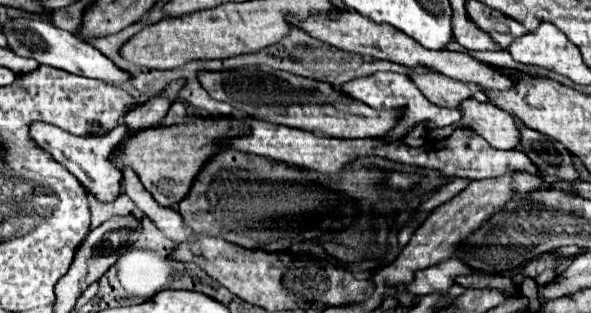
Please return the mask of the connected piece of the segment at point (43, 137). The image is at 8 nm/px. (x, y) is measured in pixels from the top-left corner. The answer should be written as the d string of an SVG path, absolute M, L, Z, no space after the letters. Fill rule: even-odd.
M34 122L34 126L30 126L30 136L34 138L34 142L46 150L56 162L60 162L62 166L66 166L96 198L100 198L102 202L110 202L120 194L120 180L122 174L108 162L110 150L120 142L120 138L124 138L130 132L128 126L120 124L114 130L110 130L110 134L98 138L98 136L74 136L74 134L66 134L66 130L50 126L46 122Z

